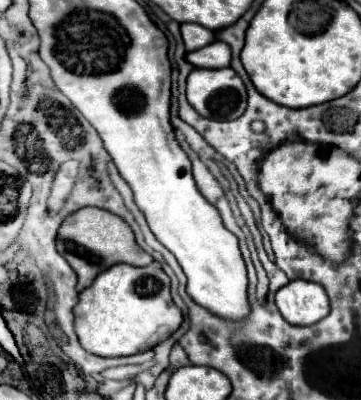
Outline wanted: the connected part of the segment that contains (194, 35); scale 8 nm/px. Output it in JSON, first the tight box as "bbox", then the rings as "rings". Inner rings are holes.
{"bbox":[182,24,214,52],"rings":[[[182,24],[182,38],[184,38],[184,46],[188,52],[194,52],[202,46],[208,46],[210,42],[214,42],[214,32],[200,26],[200,24]]]}

